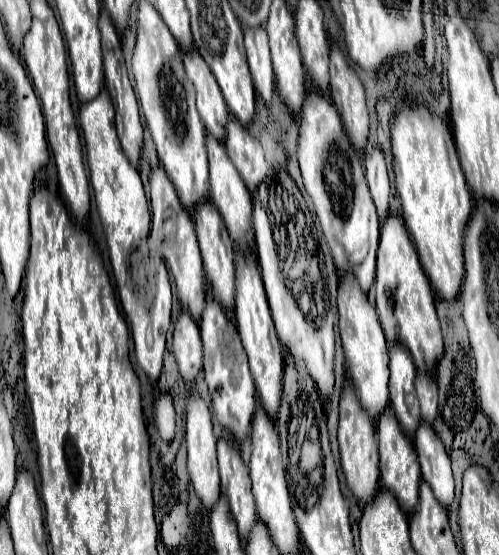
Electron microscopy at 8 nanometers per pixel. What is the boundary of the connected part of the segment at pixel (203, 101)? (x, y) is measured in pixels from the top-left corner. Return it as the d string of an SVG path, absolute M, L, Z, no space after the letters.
M196 49L182 53L182 63L188 79L196 87L196 105L206 129L216 139L224 139L230 113L228 113L228 105L224 105L224 95L220 93L220 87L216 85L212 71L208 69L206 61Z

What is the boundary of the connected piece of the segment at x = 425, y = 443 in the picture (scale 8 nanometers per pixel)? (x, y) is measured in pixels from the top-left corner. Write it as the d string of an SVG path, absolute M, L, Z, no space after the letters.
M428 421L420 423L414 437L414 447L420 459L422 479L430 483L432 491L436 493L436 499L448 507L454 499L454 479L450 469L450 457L444 443L440 441L440 437L436 435L436 431Z

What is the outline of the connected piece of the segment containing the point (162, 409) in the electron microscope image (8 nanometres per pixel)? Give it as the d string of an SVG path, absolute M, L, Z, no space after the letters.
M160 395L156 399L156 427L160 431L160 437L170 441L176 433L174 427L174 407L170 401L170 395Z

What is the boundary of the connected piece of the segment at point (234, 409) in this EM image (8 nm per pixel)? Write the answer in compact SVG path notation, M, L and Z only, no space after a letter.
M208 291L208 301L200 319L200 333L204 343L204 375L208 391L212 395L212 409L216 419L238 439L242 441L252 427L254 407L256 407L256 387L248 369L248 357L244 353L236 325L230 321L230 315Z

